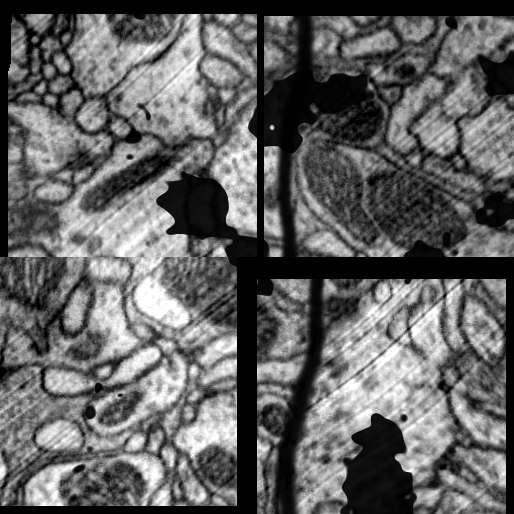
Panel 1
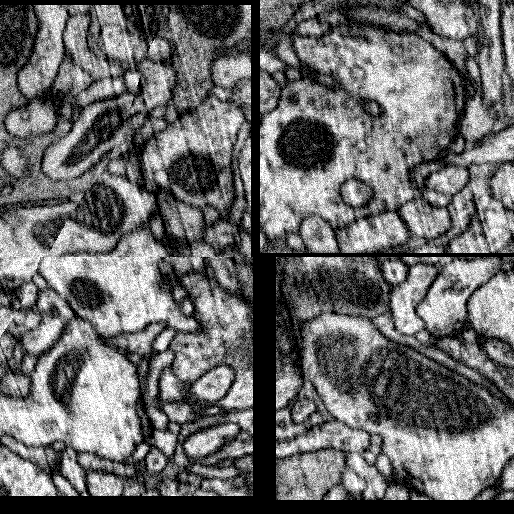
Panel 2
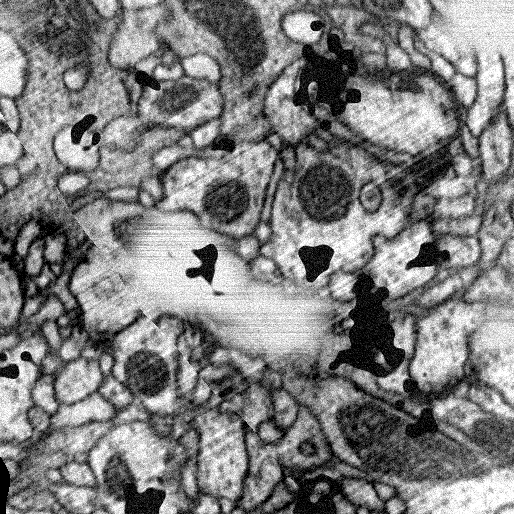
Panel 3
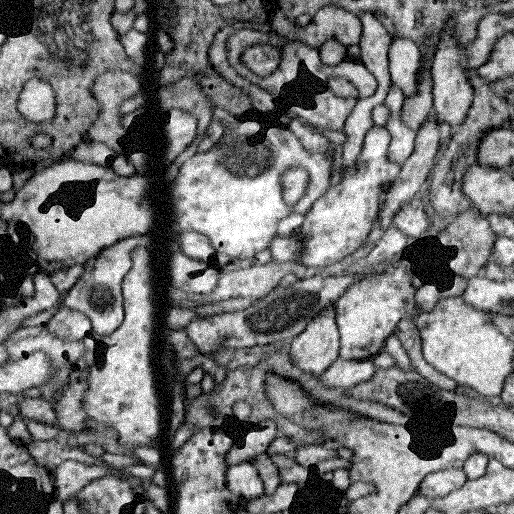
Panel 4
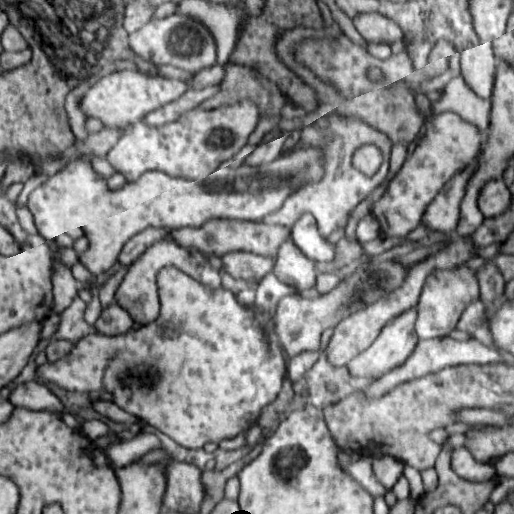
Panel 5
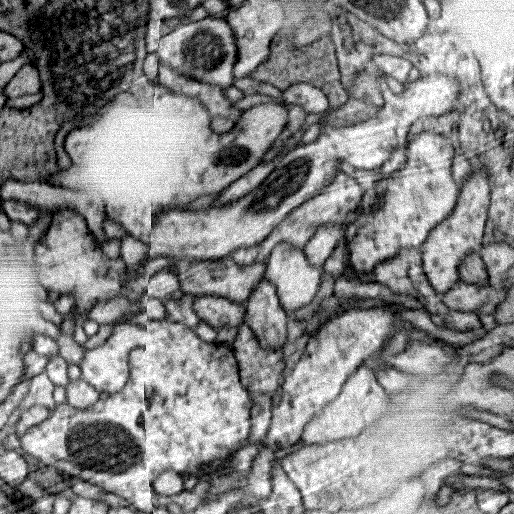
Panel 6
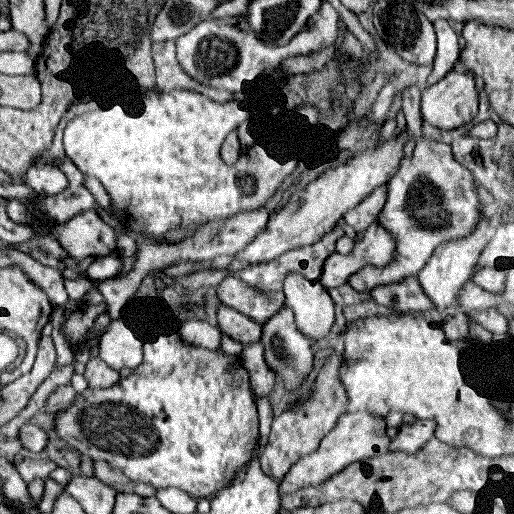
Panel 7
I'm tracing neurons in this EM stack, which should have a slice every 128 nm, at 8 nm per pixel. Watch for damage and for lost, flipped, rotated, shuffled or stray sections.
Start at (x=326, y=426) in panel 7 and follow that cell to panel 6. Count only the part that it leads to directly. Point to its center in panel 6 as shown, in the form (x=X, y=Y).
(x=343, y=347)

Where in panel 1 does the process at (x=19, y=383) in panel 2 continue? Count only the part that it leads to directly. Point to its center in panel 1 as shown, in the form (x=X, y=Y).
(x=53, y=192)

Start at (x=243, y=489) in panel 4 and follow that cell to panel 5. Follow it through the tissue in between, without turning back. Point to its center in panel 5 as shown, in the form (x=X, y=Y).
(x=361, y=470)

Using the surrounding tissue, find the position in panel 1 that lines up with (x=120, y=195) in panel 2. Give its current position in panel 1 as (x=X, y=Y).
(x=145, y=481)

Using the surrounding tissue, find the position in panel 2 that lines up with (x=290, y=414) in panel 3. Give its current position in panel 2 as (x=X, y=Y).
(x=294, y=376)

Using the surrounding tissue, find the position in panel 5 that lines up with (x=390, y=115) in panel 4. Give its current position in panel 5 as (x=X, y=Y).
(x=458, y=89)

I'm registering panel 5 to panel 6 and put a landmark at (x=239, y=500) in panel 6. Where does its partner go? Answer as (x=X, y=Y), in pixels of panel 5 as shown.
(x=282, y=455)

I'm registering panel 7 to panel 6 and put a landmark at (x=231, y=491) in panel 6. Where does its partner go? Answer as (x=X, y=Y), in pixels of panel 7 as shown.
(x=235, y=510)

